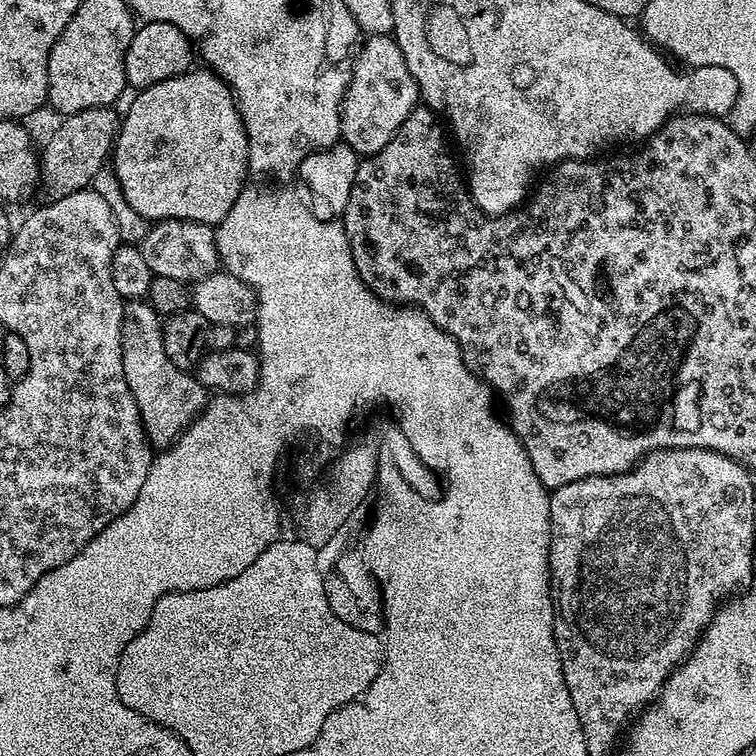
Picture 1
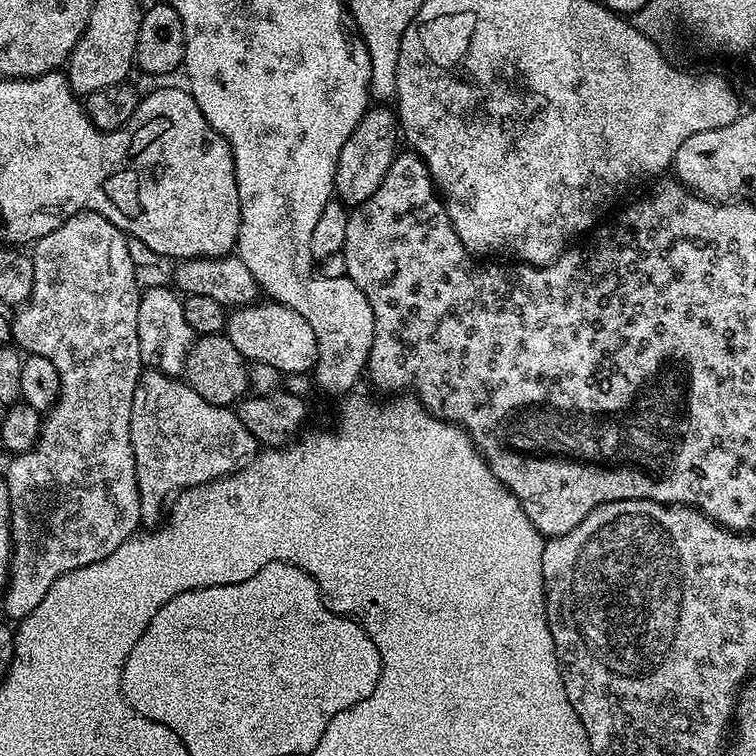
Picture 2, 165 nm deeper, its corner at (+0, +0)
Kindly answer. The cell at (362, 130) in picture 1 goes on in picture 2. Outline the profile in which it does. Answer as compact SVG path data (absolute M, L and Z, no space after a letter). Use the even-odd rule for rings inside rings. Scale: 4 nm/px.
M372 106L358 122L354 134L346 138L346 146L338 154L334 192L339 203L355 206L366 202L378 186L382 186L382 178L386 178L386 170L390 170L392 159L398 155L398 116L391 107ZM380 107L380 108L376 108ZM389 108L389 109L388 109Z

